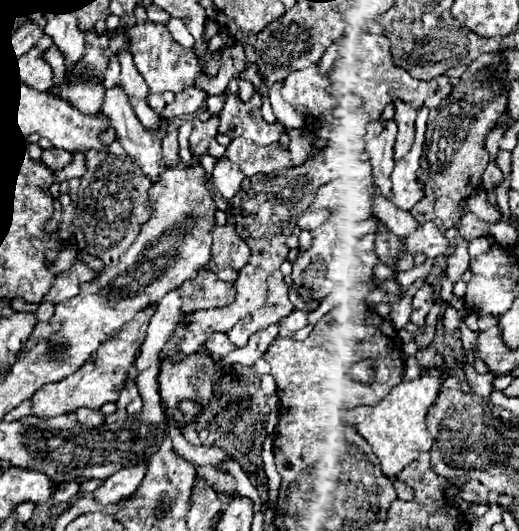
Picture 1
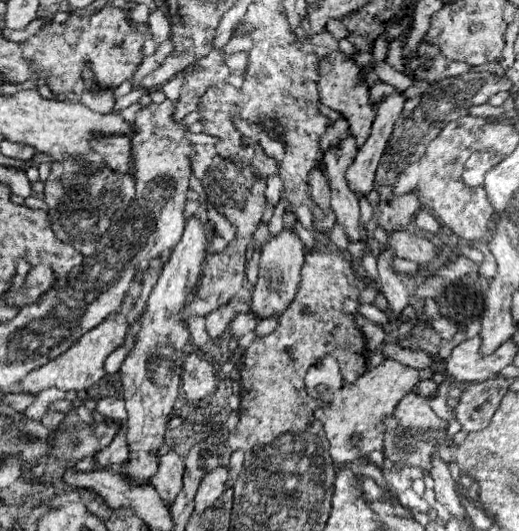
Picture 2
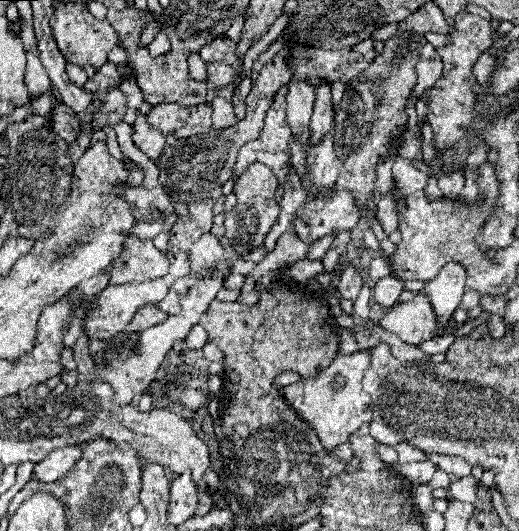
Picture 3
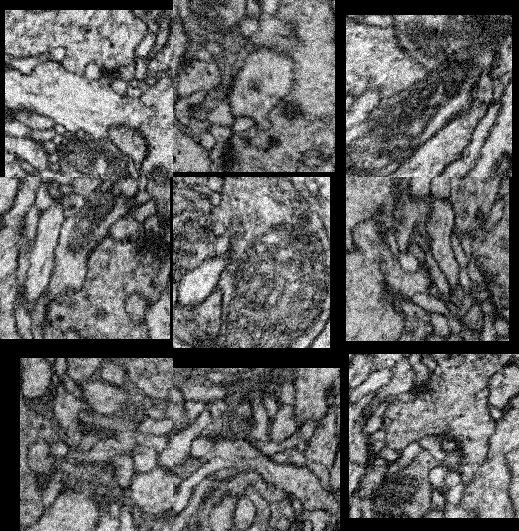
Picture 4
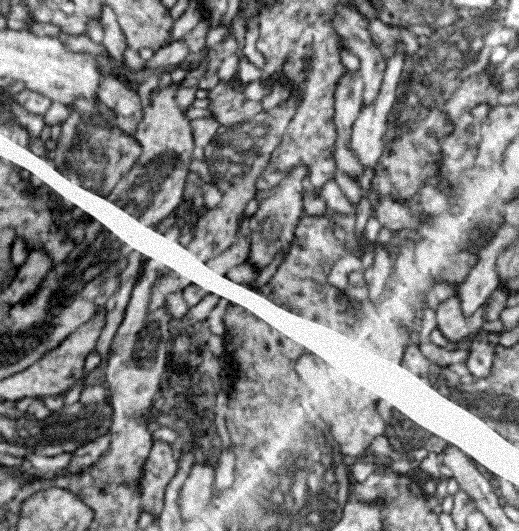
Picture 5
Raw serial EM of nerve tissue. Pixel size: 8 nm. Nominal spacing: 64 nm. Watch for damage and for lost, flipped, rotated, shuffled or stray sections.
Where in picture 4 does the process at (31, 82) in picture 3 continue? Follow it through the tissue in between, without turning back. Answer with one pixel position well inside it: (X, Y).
(130, 141)

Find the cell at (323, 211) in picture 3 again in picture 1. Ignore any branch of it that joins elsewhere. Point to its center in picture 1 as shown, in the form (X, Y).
(432, 243)

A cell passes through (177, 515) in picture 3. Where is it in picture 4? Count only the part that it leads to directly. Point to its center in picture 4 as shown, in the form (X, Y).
(196, 288)

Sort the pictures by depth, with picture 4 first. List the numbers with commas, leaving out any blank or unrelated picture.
4, 2, 5, 1, 3

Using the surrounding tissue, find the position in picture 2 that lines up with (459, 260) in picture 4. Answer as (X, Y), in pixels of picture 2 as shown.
(451, 460)

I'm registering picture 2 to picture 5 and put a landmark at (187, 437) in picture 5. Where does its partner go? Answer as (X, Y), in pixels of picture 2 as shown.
(196, 454)

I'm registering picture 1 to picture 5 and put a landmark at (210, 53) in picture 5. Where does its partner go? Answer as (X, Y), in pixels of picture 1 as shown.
(233, 93)

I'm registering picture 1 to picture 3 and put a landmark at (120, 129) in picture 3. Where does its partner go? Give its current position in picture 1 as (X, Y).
(196, 160)

